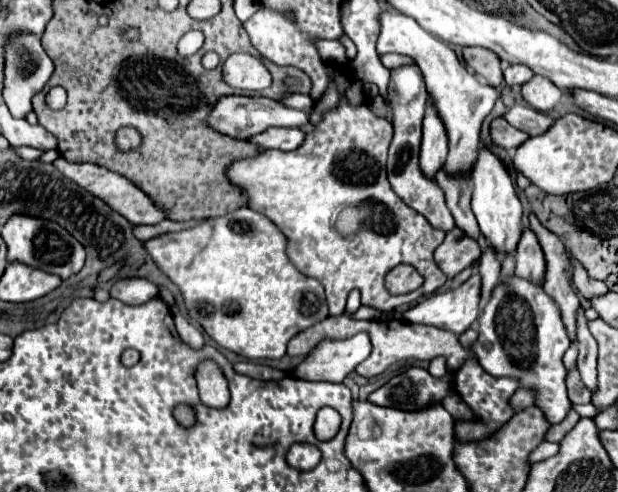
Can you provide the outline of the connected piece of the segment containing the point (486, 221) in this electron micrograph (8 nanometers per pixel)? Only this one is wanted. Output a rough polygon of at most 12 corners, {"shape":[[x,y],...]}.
{"shape":[[484,145],[470,169],[472,211],[500,255],[522,233],[506,165]]}

